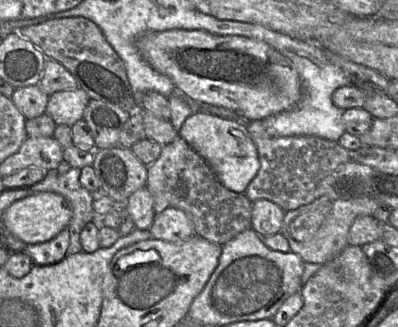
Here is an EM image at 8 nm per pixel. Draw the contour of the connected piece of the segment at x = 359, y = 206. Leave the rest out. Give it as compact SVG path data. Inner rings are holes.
M322 196L315 199L309 204L303 205L295 210L285 212L280 233L288 241L290 250L293 253L299 255L304 263L314 263L323 265L336 258L339 255L339 253L348 245L348 232L355 218L361 215L373 216L378 205L379 202L370 198L355 198L343 200L332 199L328 196ZM323 206L329 207L330 213L329 216L325 219L324 223L317 230L315 235L311 239L306 241L296 240L290 233L290 225L293 222L293 220L303 213L316 210Z

